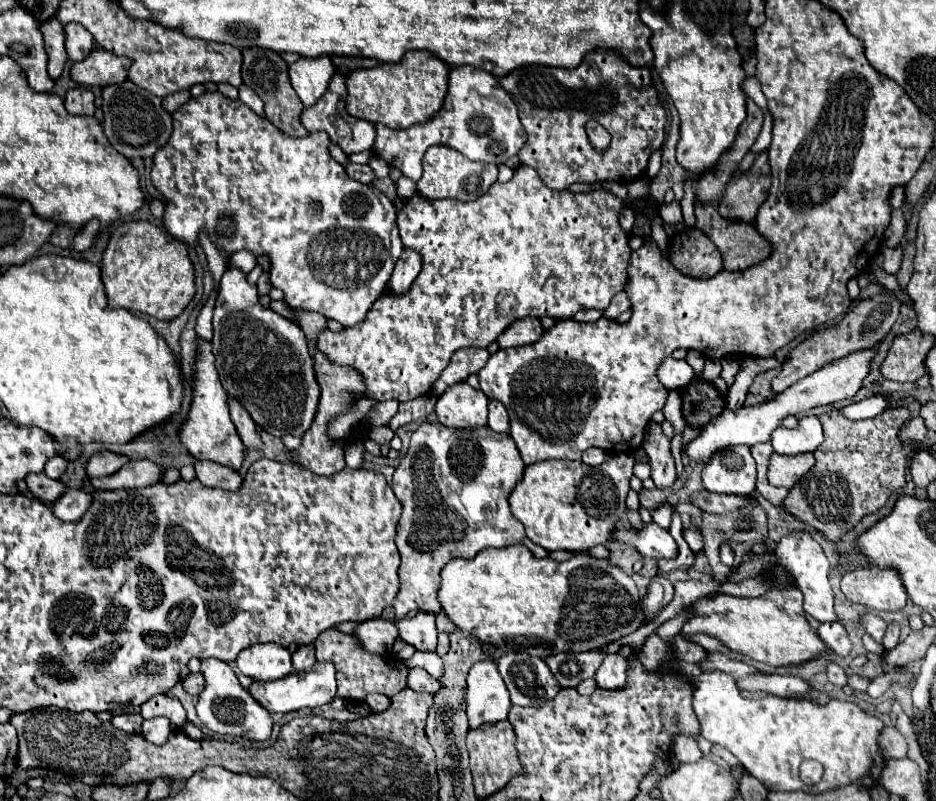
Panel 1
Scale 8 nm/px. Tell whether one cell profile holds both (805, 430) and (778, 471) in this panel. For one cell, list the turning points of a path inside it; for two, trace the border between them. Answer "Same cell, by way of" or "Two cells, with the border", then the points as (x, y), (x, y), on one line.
Two cells, with the border (774, 451), (777, 454), (787, 456), (794, 456), (797, 454), (804, 454), (809, 452), (813, 453)

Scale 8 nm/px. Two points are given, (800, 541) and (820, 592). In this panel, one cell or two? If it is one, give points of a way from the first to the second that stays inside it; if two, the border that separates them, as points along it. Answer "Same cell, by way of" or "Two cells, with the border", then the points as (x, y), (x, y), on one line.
Same cell, by way of (813, 567)

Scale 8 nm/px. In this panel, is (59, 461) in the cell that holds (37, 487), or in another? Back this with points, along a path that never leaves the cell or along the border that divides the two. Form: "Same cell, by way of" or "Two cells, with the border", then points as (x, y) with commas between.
Two cells, with the border (44, 472), (49, 478), (53, 478), (53, 480), (61, 480)

